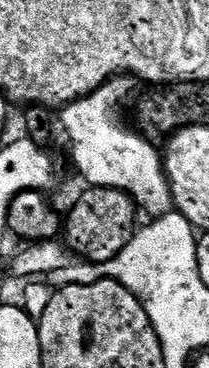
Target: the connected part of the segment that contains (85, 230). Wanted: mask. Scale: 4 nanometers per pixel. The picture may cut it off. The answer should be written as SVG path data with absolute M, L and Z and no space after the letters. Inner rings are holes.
M117 188L83 189L85 192L76 200L76 205L69 210L62 224L62 240L68 249L81 261L90 264L105 264L131 242L138 231L136 216L138 205L131 195Z

